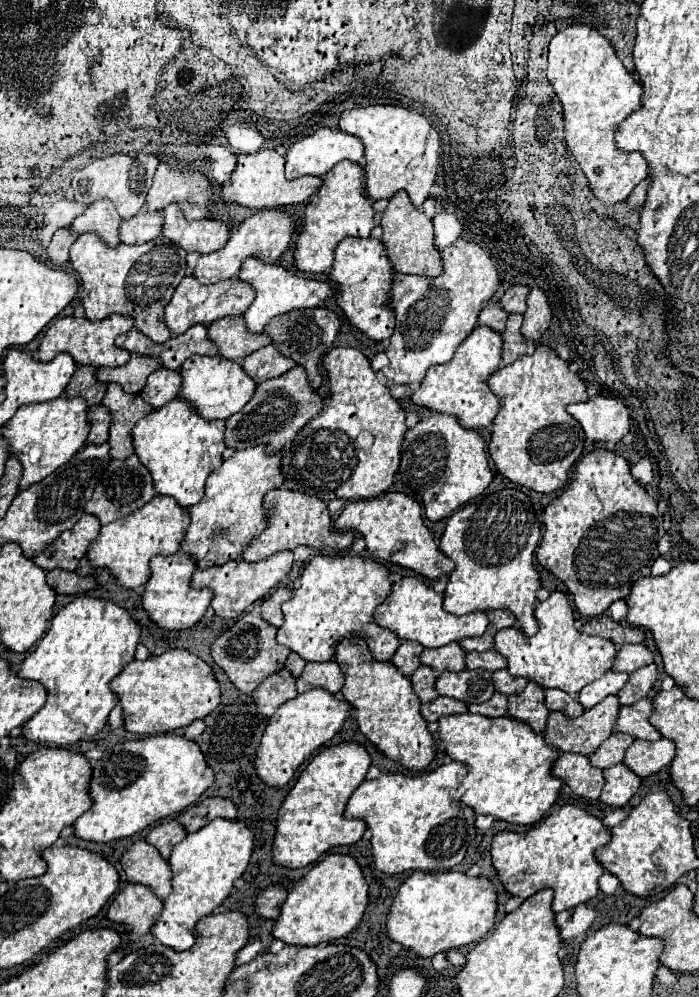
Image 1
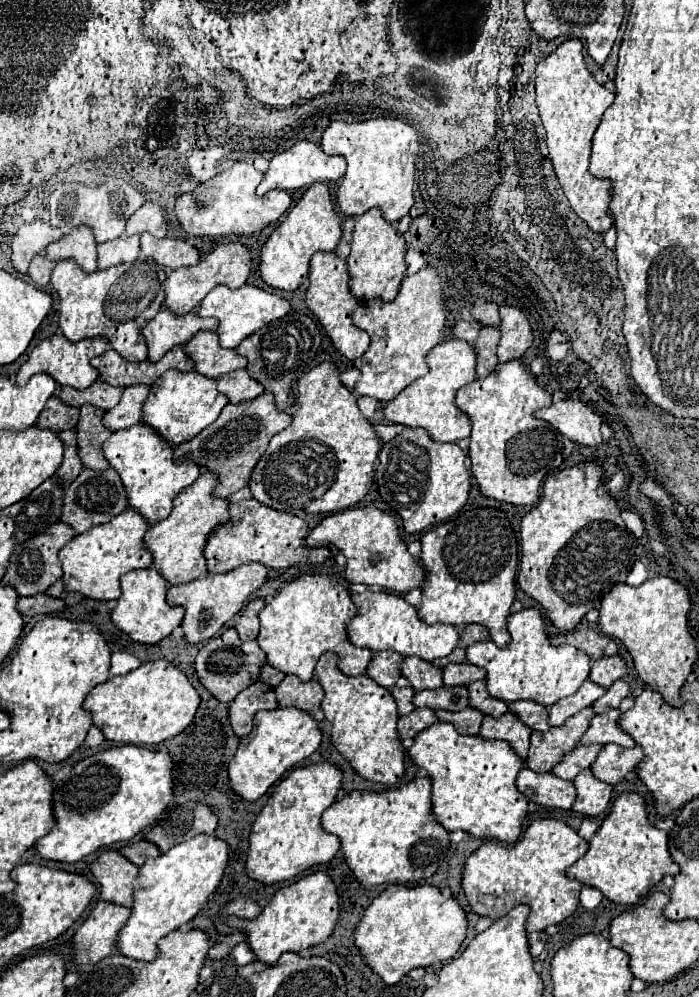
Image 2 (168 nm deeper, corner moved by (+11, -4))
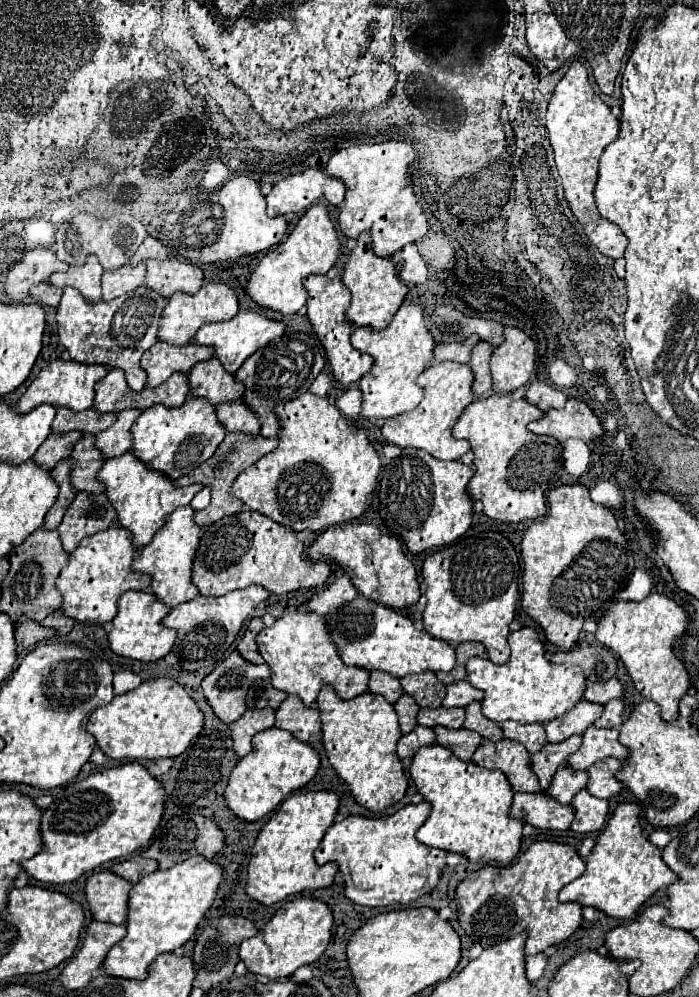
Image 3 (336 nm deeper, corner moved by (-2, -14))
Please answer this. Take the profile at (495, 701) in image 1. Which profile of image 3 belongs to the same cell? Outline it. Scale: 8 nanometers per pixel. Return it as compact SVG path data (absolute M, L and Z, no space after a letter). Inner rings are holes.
M437 726L433 730L437 734L437 744L451 748L457 754L457 758L461 758L461 760L469 760L473 756L473 752L477 750L479 742L483 740L481 734L467 730L467 728L449 730L445 726Z

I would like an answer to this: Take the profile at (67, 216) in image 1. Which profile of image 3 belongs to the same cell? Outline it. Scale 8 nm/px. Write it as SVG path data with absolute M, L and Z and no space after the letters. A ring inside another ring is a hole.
M37 246L33 250L29 250L21 262L17 262L13 266L13 270L7 276L7 284L5 290L11 296L13 302L21 302L27 294L29 288L49 280L49 276L57 270L67 270L69 266L61 260L57 260L55 252L51 248L43 248Z

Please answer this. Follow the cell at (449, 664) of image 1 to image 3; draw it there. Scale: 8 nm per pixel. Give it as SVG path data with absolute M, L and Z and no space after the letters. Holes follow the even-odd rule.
M435 672L409 674L401 678L401 686L409 696L415 698L419 706L425 706L425 708L439 708L447 690L447 686L437 680Z

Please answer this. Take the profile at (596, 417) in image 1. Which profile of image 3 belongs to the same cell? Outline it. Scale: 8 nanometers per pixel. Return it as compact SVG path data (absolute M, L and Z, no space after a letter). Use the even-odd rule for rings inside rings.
M571 398L563 408L549 410L545 418L531 422L529 430L535 434L547 434L557 440L581 438L585 442L593 442L603 436L603 428L593 414L593 410L575 398Z

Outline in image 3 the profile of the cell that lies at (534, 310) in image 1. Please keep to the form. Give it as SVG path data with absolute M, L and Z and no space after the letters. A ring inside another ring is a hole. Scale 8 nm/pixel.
M505 326L505 340L491 358L495 392L513 392L527 384L535 372L537 344L517 326Z

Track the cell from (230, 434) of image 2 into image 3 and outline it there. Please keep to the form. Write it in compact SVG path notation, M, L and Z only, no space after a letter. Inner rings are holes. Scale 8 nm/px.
M229 432L229 434L225 436L225 440L217 446L215 454L213 454L207 462L203 462L201 466L197 466L193 472L189 472L189 474L177 478L177 480L175 480L177 486L187 486L187 484L193 484L193 482L201 482L201 484L205 484L205 486L211 486L211 490L213 490L213 492L211 492L211 504L209 504L205 510L195 512L195 522L201 524L201 526L209 526L209 524L221 520L223 516L231 516L231 514L241 512L245 504L243 504L239 498L235 498L235 496L231 494L233 482L235 482L237 476L239 476L245 468L249 468L255 460L259 460L261 456L269 454L271 450L275 450L277 444L279 444L279 438L263 438L261 434L251 436L251 434L245 434L245 432Z

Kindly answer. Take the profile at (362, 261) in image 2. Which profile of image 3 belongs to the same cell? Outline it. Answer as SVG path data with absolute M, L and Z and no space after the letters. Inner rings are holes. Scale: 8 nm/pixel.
M363 232L357 240L359 244L351 250L349 260L345 264L343 282L351 290L351 306L349 306L349 320L357 326L371 326L373 330L385 330L389 322L393 320L395 312L403 304L409 288L399 278L397 264L391 256L377 256L371 246L371 232Z

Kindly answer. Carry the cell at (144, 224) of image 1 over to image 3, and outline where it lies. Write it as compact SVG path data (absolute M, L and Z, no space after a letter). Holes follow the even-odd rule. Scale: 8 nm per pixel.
M139 262L137 266L125 264L117 270L105 270L103 272L103 300L113 300L121 294L127 294L129 290L135 290L145 282L145 262Z

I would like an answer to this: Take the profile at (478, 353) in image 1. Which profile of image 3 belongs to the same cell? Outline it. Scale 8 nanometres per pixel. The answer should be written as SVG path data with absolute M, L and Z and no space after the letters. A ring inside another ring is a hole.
M441 362L429 366L419 378L419 384L425 388L425 398L415 410L385 420L385 424L381 426L385 440L401 448L427 450L439 460L459 460L471 446L469 440L453 438L453 426L461 416L461 412L465 410L465 406L475 400L473 378L475 376L471 366L461 362Z

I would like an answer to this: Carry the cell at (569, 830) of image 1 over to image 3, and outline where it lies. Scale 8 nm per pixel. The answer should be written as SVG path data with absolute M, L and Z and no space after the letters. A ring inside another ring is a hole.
M539 840L529 846L527 852L519 854L519 858L509 866L493 866L487 864L481 870L471 872L459 886L457 886L457 910L459 910L459 922L465 928L465 932L483 946L493 946L497 942L503 942L507 938L513 938L521 930L529 932L525 954L539 954L547 950L553 944L559 944L567 940L583 922L583 906L577 902L559 902L559 890L579 878L585 872L585 860L577 854L577 848L561 842L547 842Z

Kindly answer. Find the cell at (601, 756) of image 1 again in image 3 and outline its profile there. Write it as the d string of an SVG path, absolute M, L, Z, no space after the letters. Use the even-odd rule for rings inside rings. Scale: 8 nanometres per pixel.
M561 766L557 770L557 774L553 776L551 786L545 792L563 804L569 804L573 800L573 796L587 786L587 782L589 782L589 774L585 770Z

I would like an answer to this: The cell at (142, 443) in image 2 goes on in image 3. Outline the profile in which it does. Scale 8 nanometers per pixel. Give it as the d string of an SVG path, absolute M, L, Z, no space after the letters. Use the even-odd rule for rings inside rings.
M125 452L117 458L105 460L97 478L107 486L107 496L117 508L119 524L133 532L133 540L137 546L145 546L153 540L153 536L165 526L169 514L183 504L189 504L191 498L203 488L203 484L191 484L185 488L175 488L173 480L161 474L161 470L151 470L141 462L135 454Z

